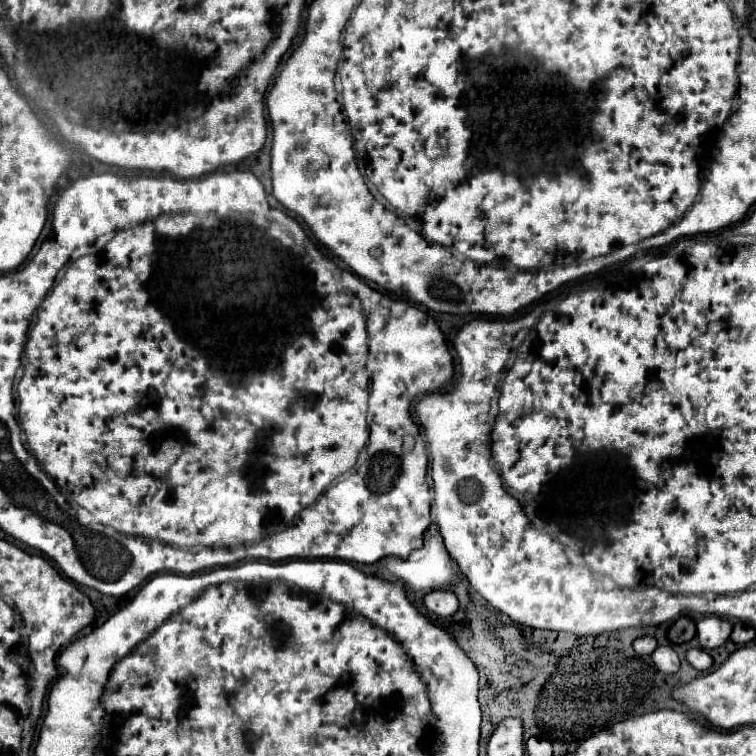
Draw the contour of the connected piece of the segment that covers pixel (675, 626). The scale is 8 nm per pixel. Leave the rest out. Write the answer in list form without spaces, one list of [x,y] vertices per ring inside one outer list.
[[[679,618],[679,620],[675,620],[671,624],[669,632],[667,632],[667,638],[673,644],[689,642],[693,636],[695,636],[695,622],[691,618]]]

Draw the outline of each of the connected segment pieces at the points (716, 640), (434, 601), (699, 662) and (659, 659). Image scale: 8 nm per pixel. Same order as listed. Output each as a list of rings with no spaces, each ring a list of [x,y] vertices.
[[[705,616],[697,620],[697,638],[705,650],[723,646],[729,640],[731,630],[733,630],[733,624],[719,616]]]
[[[435,590],[435,592],[429,592],[425,598],[423,598],[423,604],[425,608],[439,616],[439,618],[449,618],[457,612],[459,604],[457,604],[457,596],[451,592],[451,590]]]
[[[701,648],[689,650],[689,652],[687,652],[687,660],[689,660],[689,664],[691,664],[695,670],[707,670],[707,668],[713,664],[711,656],[709,656],[705,650],[701,650]]]
[[[659,646],[653,654],[653,664],[657,666],[659,672],[663,674],[675,674],[679,670],[679,658],[671,646]]]

